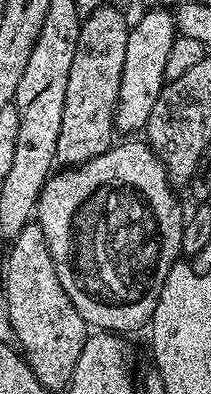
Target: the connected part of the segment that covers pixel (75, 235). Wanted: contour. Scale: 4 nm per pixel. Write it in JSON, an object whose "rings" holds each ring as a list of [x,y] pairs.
{"rings":[[[140,141],[140,143],[117,142],[106,153],[81,163],[78,167],[57,170],[44,182],[40,199],[36,202],[34,219],[40,224],[42,233],[46,237],[46,243],[50,245],[50,257],[54,257],[54,269],[58,273],[58,281],[62,281],[62,289],[66,289],[66,297],[70,297],[74,309],[78,309],[78,313],[89,328],[99,329],[104,333],[125,333],[124,331],[136,331],[139,327],[147,328],[149,326],[154,309],[158,305],[158,297],[162,293],[162,285],[166,281],[170,269],[182,255],[180,246],[182,245],[182,229],[186,211],[180,208],[180,203],[172,191],[175,190],[173,183],[168,180],[168,170],[164,168],[160,158],[144,141]]]}

